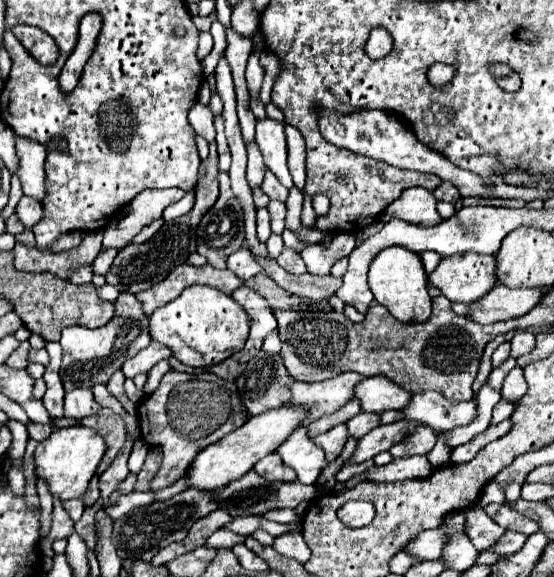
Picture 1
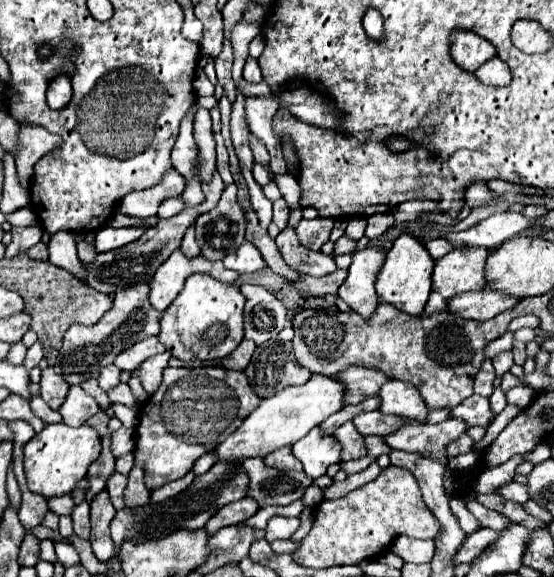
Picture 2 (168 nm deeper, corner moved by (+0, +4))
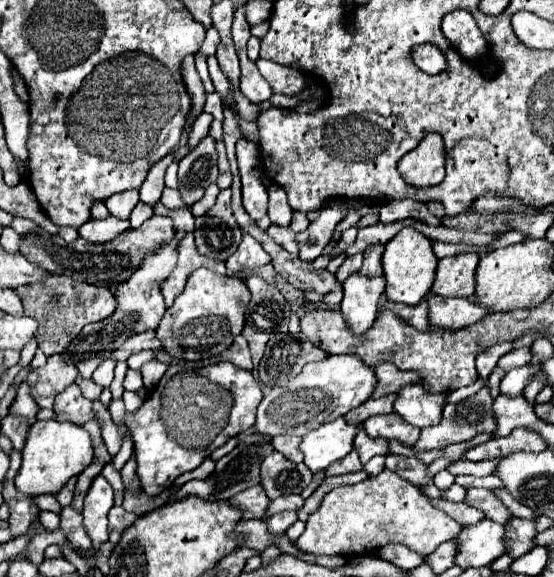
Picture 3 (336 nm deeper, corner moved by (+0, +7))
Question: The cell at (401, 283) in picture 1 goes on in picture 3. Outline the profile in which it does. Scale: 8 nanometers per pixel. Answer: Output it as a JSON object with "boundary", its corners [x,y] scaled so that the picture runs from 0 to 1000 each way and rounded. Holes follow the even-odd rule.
{"boundary":[[[729,393],[718,407],[711,407],[697,421],[697,435],[690,445],[693,459],[693,480],[697,480],[697,515],[711,525],[733,525],[733,529],[755,529],[769,508],[780,497],[783,470],[787,470],[787,442],[780,438],[780,421],[773,411],[755,404],[744,393]]]}

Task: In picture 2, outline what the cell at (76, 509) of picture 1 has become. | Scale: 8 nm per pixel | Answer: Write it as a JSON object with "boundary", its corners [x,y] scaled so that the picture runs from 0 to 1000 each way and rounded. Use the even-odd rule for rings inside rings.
{"boundary":[[[123,856],[87,867],[87,884],[97,887],[97,891],[105,891],[105,894],[112,894],[112,891],[123,894],[130,887],[130,880],[134,880],[134,867]]]}

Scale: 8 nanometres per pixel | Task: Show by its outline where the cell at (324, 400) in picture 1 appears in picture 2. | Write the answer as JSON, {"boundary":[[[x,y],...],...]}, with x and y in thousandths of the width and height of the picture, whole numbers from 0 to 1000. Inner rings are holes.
{"boundary":[[[635,634],[625,645],[606,648],[603,655],[617,659],[625,669],[625,700],[650,700],[661,690],[679,690],[690,666],[697,666],[697,648],[675,638]]]}

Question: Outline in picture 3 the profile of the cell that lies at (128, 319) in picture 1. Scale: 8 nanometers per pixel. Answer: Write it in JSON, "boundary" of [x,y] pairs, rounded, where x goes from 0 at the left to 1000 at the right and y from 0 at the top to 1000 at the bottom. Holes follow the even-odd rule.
{"boundary":[[[318,404],[314,418],[307,418],[303,425],[296,425],[278,445],[264,445],[264,452],[256,452],[256,466],[249,466],[249,473],[242,473],[242,480],[235,480],[227,490],[213,494],[209,501],[209,539],[181,556],[181,560],[162,560],[155,563],[141,584],[130,588],[130,594],[119,601],[119,608],[112,612],[119,629],[130,629],[141,646],[148,653],[166,653],[166,646],[173,643],[173,636],[195,622],[202,615],[206,605],[213,605],[231,584],[267,574],[267,570],[282,570],[289,553],[296,549],[300,529],[296,529],[296,515],[289,511],[289,490],[292,484],[300,484],[300,477],[310,473],[314,459],[318,459],[318,425],[325,418],[329,404]]]}

